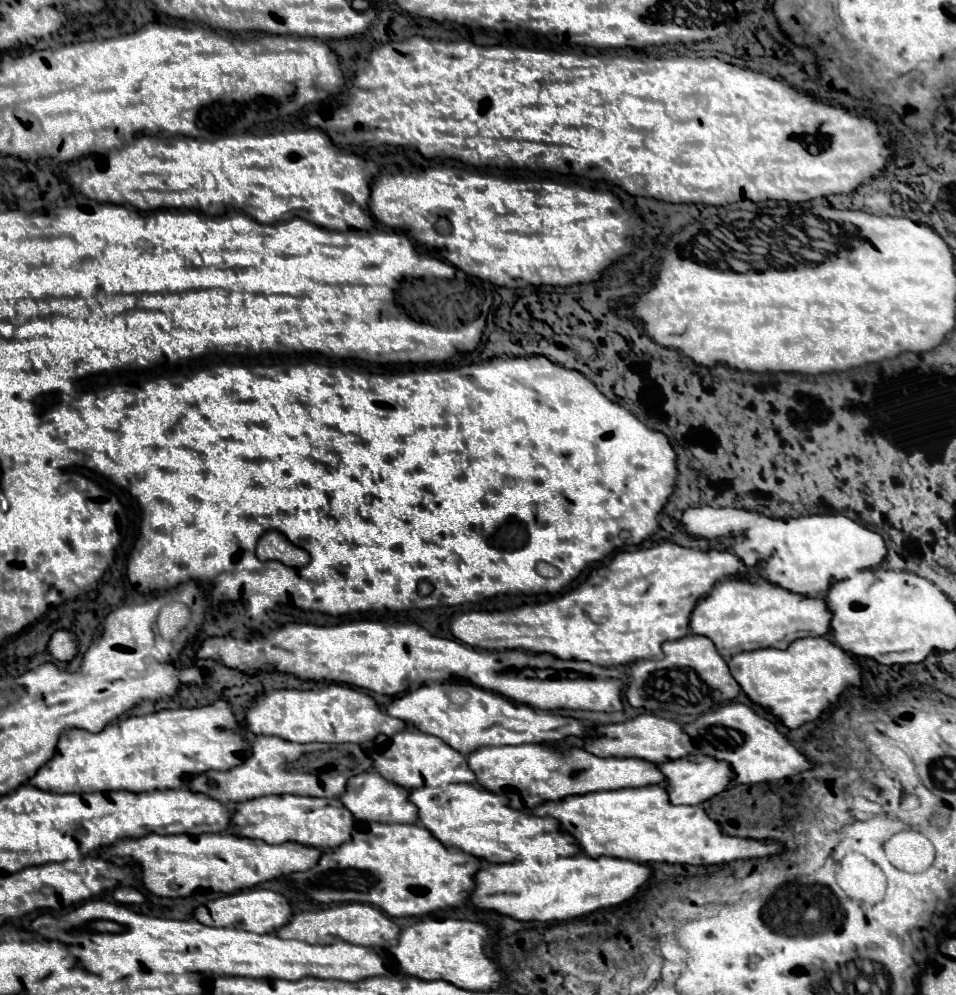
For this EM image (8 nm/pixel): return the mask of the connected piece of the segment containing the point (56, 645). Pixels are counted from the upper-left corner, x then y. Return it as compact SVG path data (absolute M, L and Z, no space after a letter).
M59 628L51 634L45 650L59 662L71 662L79 654L79 638L73 630Z

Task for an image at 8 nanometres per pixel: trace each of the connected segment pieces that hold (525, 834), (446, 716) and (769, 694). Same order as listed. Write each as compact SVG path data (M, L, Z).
M451 784L445 788L415 788L411 790L411 804L417 808L417 816L421 826L425 826L437 840L441 840L445 846L457 848L465 854L471 854L483 862L489 864L501 864L501 862L523 862L527 858L545 862L559 856L575 856L579 852L579 846L573 836L559 832L553 818L537 818L531 812L521 812L509 808L509 800L503 796L497 796L489 790L483 790L475 784Z
M469 683L421 684L417 688L411 688L403 696L393 698L393 702L385 706L385 712L425 734L441 738L447 746L455 748L463 756L477 750L479 746L543 744L559 742L567 736L593 734L591 728L583 726L575 718L565 718L549 712L535 712L529 706L515 704L501 694Z
M825 636L795 640L785 650L761 648L755 652L741 652L731 656L727 666L745 696L767 714L779 718L787 728L799 728L819 718L825 706L835 702L849 684L861 684L861 668Z

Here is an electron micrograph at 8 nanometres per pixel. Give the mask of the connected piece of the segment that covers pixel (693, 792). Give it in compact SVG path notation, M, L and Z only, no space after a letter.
M691 754L689 758L669 760L667 764L657 766L665 776L665 790L671 800L671 804L701 804L703 800L719 794L729 786L729 780L733 778L733 772L727 762L703 756L703 754Z

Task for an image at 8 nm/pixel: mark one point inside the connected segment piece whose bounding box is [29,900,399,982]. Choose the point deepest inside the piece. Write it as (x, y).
(107, 938)

